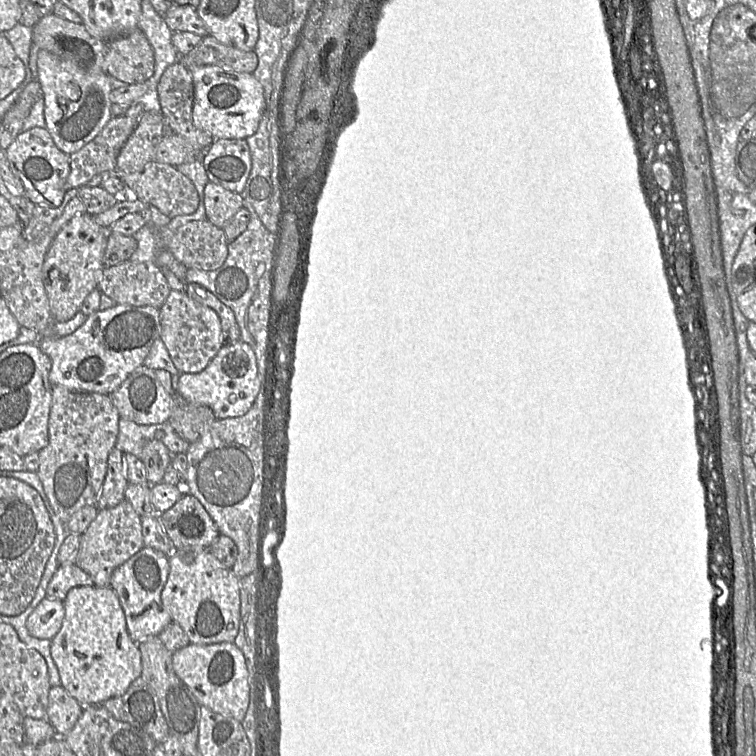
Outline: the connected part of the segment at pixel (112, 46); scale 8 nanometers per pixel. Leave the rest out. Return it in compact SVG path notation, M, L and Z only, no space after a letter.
M139 29L106 42L103 71L124 83L144 83L154 73L154 52Z

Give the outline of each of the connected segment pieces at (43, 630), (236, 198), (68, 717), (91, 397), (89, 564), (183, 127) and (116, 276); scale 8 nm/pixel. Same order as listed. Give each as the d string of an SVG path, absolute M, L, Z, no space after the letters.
M45 597L28 617L26 628L37 639L51 640L61 629L64 616L63 601Z
M209 182L204 188L203 203L206 219L213 225L224 228L236 212L243 207L243 196Z
M62 686L51 687L48 695L46 719L59 736L68 734L80 718L84 706L68 694Z
M52 386L52 403L48 422L48 444L39 453L36 471L55 514L66 524L84 506L96 506L107 472L109 453L116 445L120 415L110 395L70 390Z
M123 500L117 506L98 510L96 518L80 535L75 564L86 572L97 587L107 587L113 571L144 547L141 516Z
M178 61L170 65L161 76L157 93L160 112L171 131L205 151L215 139L193 123L194 85L189 68Z
M128 260L116 266L105 267L97 288L116 304L156 308L162 307L171 292L163 271L154 261L139 263Z

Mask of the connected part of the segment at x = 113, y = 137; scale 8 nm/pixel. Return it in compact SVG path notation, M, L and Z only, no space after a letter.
M125 115L112 116L101 132L79 151L70 155L70 173L65 181L65 190L80 188L97 174L116 173L117 157L134 131L137 120Z

